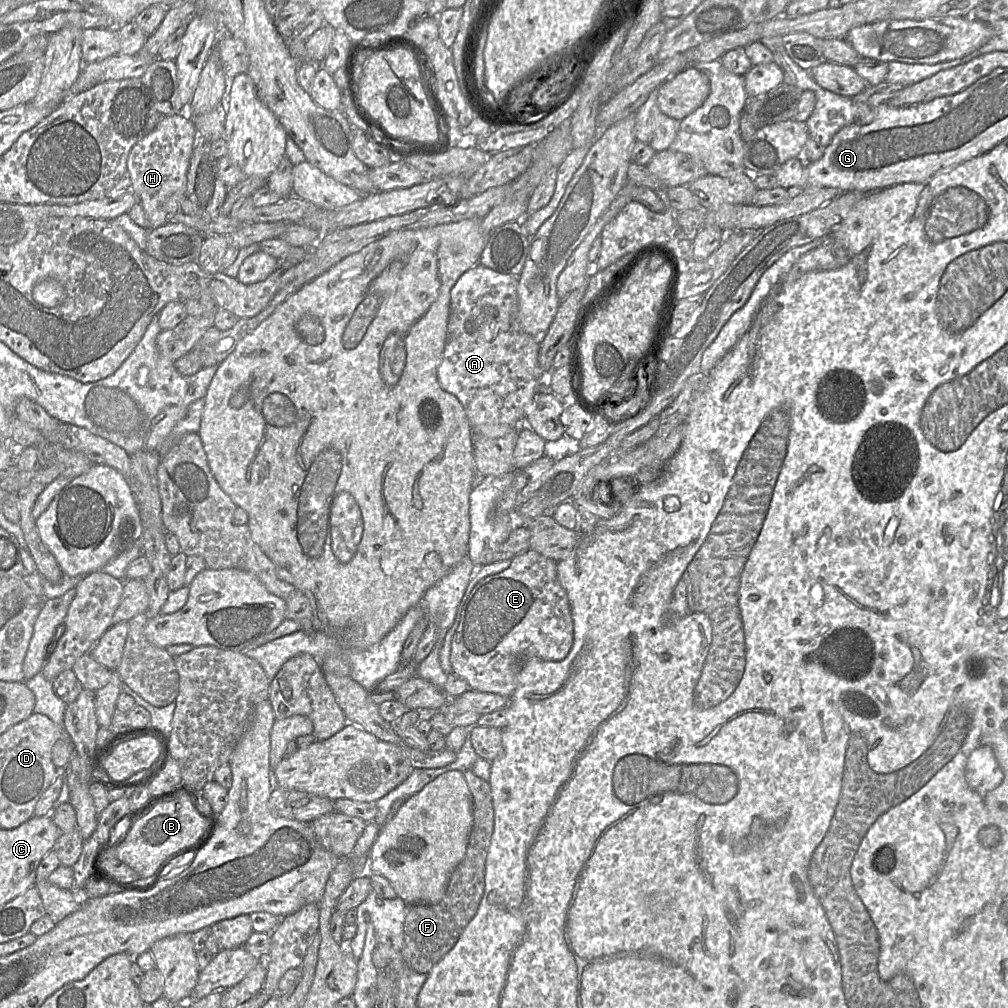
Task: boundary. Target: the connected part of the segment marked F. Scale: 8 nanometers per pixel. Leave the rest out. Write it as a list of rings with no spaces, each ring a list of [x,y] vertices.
[[[472,770],[462,772],[473,797],[473,827],[466,854],[449,878],[443,898],[434,905],[407,905],[404,922],[404,946],[402,956],[405,963],[418,973],[428,974],[433,966],[448,953],[458,941],[465,927],[475,916],[485,887],[485,862],[494,829],[494,809],[491,788],[487,781],[476,776]]]

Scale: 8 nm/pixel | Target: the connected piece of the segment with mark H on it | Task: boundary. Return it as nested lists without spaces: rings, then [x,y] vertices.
[[[187,113],[165,115],[157,126],[140,139],[130,150],[127,158],[127,169],[130,174],[130,190],[136,195],[150,223],[150,230],[166,223],[164,204],[175,193],[184,193],[187,182],[189,161],[193,152],[196,130]]]

